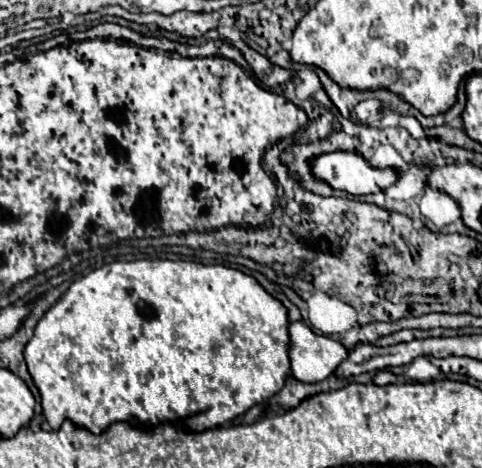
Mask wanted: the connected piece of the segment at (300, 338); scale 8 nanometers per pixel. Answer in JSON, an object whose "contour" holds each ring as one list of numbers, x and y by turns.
{"contour":[[294,321,288,327,290,335,290,373,302,383,318,383,334,373,348,357,348,349,320,333,314,333,304,321]]}

